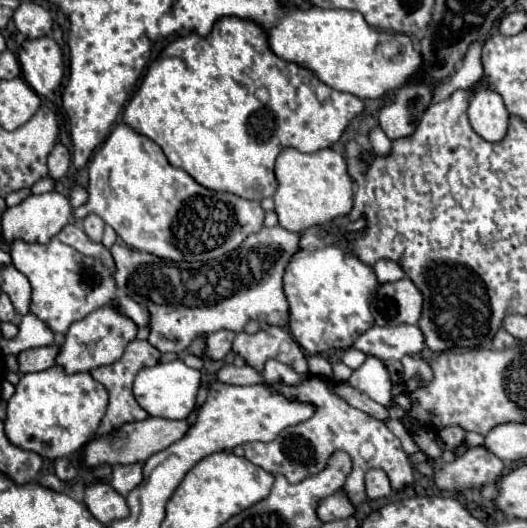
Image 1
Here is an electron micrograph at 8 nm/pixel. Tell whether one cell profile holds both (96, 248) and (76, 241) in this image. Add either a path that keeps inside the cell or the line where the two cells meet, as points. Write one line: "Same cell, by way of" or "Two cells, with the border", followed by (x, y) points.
Same cell, by way of (85, 250)

